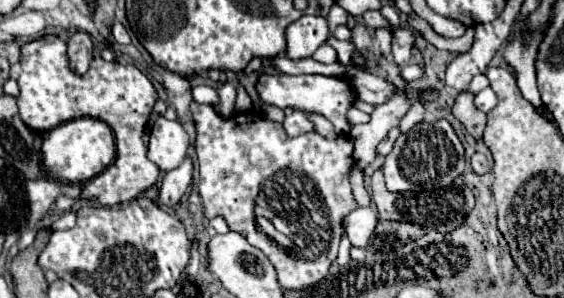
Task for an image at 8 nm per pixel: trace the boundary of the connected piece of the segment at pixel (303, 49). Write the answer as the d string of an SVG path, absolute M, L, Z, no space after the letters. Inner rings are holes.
M301 16L287 28L285 36L289 58L309 58L321 44L327 42L329 24L321 16Z

